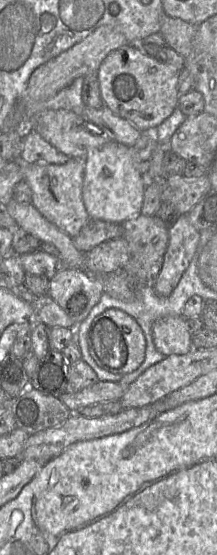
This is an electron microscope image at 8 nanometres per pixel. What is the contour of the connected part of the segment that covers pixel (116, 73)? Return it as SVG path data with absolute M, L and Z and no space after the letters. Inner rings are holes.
M124 45L110 52L97 71L101 98L115 115L129 121L141 132L152 131L167 119L178 106L180 70L161 62L157 57L148 56L134 45Z

